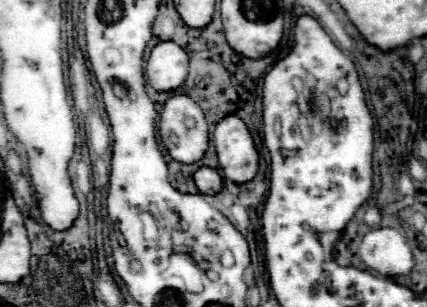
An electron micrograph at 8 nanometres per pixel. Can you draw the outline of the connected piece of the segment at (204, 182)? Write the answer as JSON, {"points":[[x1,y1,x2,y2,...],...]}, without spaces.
{"points":[[200,167,194,173,194,181,196,181,198,191,204,193,204,195,214,195,214,193,218,193,222,189,222,177,212,167]]}

